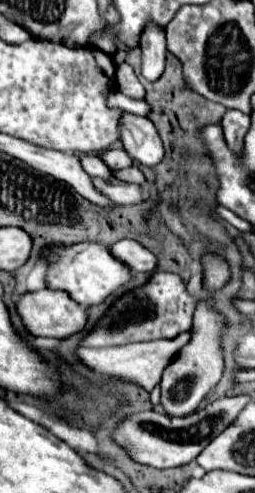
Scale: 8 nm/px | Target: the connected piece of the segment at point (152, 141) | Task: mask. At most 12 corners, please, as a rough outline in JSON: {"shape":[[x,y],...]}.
{"shape":[[126,113],[120,141],[146,167],[164,159],[162,139],[146,117]]}

